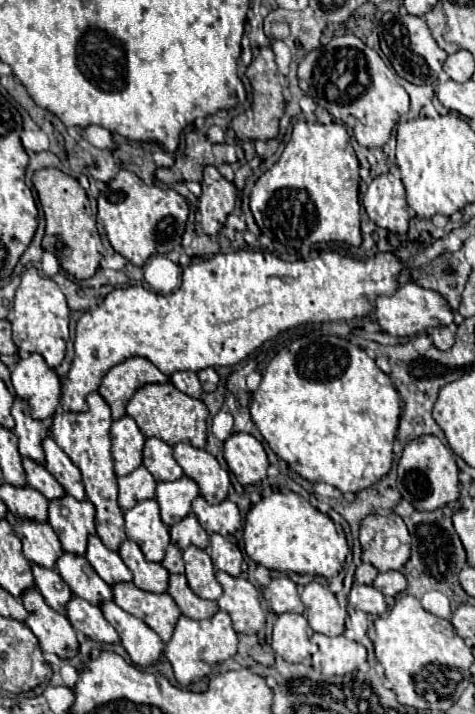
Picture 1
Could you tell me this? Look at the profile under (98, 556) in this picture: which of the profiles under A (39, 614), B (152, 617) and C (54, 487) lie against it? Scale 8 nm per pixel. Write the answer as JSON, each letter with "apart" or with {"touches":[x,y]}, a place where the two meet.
{"A":"apart","B":{"touches":[122,580]},"C":"apart"}

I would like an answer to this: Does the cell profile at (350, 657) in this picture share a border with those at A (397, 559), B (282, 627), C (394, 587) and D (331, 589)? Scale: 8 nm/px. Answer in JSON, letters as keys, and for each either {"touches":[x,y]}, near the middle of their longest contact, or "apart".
{"A":"apart","B":{"touches":[309,650]},"C":"apart","D":{"touches":[323,634]}}

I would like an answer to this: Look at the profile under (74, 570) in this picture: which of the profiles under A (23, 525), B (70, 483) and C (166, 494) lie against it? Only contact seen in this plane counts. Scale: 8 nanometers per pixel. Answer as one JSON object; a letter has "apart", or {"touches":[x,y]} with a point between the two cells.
{"A":{"touches":[57,559]},"B":"apart","C":"apart"}

